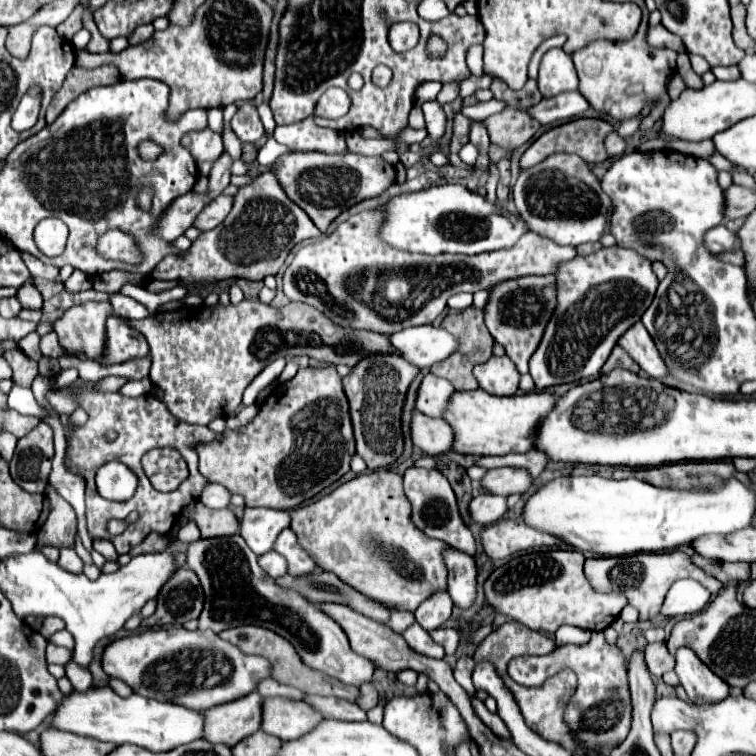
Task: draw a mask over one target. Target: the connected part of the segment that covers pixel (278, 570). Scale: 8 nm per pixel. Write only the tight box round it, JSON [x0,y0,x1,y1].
[259,551,287,579]

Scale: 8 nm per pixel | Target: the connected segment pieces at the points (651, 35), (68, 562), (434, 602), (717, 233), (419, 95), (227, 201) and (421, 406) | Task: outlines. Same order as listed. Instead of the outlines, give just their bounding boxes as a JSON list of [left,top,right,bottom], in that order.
[[647,25,685,51],[59,547,83,573],[419,593,453,631],[705,225,739,253],[415,81,441,105],[195,195,233,231],[415,373,455,419]]

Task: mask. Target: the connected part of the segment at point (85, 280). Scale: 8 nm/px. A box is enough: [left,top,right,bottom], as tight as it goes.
[65,271,93,291]

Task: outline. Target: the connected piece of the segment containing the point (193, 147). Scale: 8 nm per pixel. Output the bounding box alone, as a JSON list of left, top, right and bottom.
[181,129,223,163]

